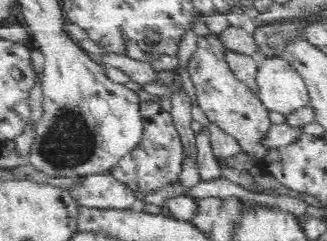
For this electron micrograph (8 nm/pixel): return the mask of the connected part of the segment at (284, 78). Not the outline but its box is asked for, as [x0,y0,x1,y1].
[257,55,310,117]

